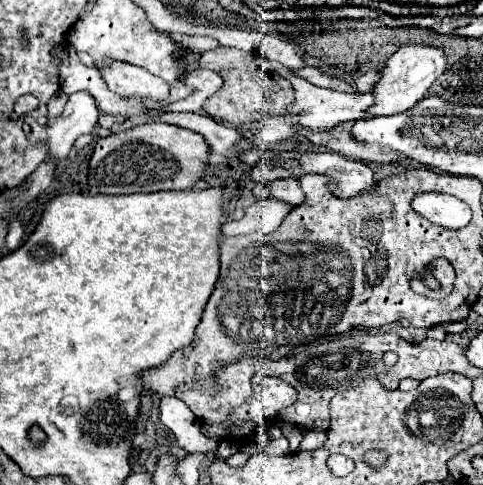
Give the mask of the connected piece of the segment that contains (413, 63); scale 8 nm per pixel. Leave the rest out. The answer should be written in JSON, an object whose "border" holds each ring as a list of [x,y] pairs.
{"border":[[[403,45],[393,53],[385,67],[381,69],[381,77],[373,87],[375,103],[367,109],[367,117],[379,115],[397,115],[411,109],[417,101],[423,99],[431,83],[445,71],[445,53],[443,49],[429,45]]]}

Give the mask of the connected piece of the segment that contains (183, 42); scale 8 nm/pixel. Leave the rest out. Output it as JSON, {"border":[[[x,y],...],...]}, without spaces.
{"border":[[[169,33],[169,37],[173,41],[177,41],[183,49],[195,51],[195,53],[205,53],[209,49],[219,47],[219,41],[215,41],[211,37],[197,37],[197,35],[183,35],[183,33]]]}

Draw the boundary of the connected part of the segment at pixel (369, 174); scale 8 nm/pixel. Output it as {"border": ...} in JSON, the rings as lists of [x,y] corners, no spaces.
{"border":[[[303,153],[299,161],[307,173],[325,175],[337,181],[331,183],[331,191],[345,199],[373,185],[373,171],[369,165],[353,157],[343,157],[339,153]]]}

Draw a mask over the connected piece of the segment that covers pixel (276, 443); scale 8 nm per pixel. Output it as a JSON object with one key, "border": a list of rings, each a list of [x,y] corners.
{"border":[[[285,437],[273,440],[265,449],[265,452],[282,456],[289,453],[289,443]]]}

